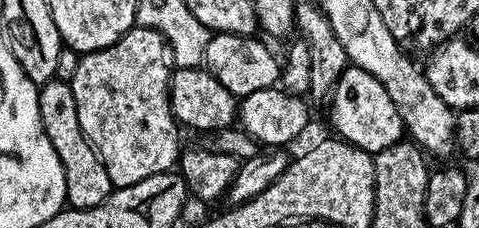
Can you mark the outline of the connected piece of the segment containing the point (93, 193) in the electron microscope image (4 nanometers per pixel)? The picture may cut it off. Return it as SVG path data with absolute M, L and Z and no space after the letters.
M57 79L47 81L39 88L38 106L44 135L48 135L64 167L66 205L71 209L87 209L104 203L104 199L108 199L112 192L108 171L80 127L80 115L76 115L76 95L72 95L70 83Z

